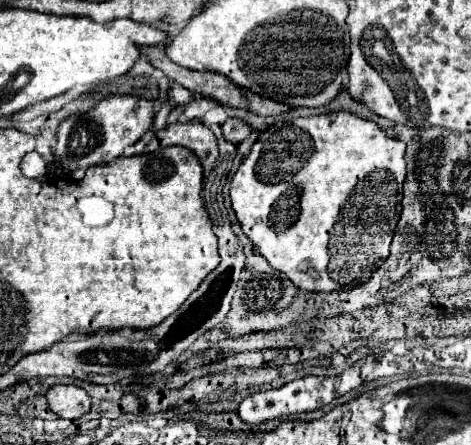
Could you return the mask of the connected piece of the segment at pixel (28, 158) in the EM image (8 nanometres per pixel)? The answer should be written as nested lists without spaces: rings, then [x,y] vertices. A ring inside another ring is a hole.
[[[36,151],[28,152],[24,158],[22,158],[22,174],[26,178],[38,178],[38,176],[44,176],[48,172],[48,166],[45,159],[39,155]]]

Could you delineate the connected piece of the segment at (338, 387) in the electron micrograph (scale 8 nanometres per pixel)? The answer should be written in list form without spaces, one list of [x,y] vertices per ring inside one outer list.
[[[370,358],[370,362],[366,360],[364,362],[364,368],[360,368],[362,362],[358,364],[352,364],[348,370],[344,370],[342,374],[336,376],[304,376],[304,378],[298,378],[298,380],[292,380],[288,384],[284,384],[280,390],[266,390],[266,392],[254,392],[250,396],[246,396],[238,408],[238,414],[242,416],[242,420],[246,420],[248,424],[256,426],[260,424],[262,420],[266,418],[282,418],[282,416],[290,416],[290,414],[298,414],[298,412],[308,412],[308,410],[316,410],[316,408],[322,408],[324,404],[328,404],[334,396],[340,396],[356,386],[360,386],[362,382],[368,382],[368,380],[374,380],[374,378],[380,378],[380,374],[376,374],[374,370],[374,362]]]

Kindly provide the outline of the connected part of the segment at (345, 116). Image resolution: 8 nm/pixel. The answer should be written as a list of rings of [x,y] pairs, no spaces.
[[[348,110],[302,116],[274,124],[260,134],[252,146],[252,152],[244,158],[234,174],[230,186],[232,208],[242,224],[242,230],[254,242],[254,246],[258,246],[268,264],[284,272],[296,287],[312,292],[339,290],[340,285],[332,280],[329,272],[352,272],[352,238],[358,236],[352,236],[348,228],[352,226],[352,230],[356,230],[354,226],[360,224],[348,224],[348,206],[352,212],[352,204],[358,204],[356,190],[364,190],[364,182],[360,180],[364,180],[364,176],[372,176],[372,172],[392,172],[392,176],[396,176],[396,184],[404,184],[404,150],[406,144],[398,138],[388,138],[380,124]]]

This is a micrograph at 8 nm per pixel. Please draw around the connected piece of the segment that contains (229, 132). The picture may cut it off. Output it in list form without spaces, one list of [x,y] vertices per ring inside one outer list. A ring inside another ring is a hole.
[[[228,118],[224,124],[222,124],[222,130],[224,130],[224,136],[228,142],[234,142],[234,144],[240,144],[242,140],[246,140],[252,132],[252,126],[240,118]]]

